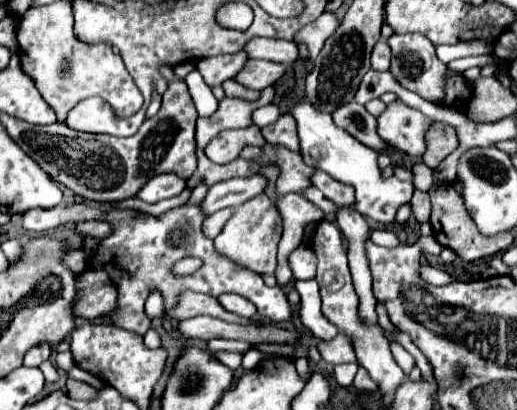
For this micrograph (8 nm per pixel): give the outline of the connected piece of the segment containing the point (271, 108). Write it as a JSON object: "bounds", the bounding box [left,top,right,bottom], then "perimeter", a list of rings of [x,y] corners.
{"bounds":[252,104,280,128],"perimeter":[[[268,104],[268,106],[264,106],[264,108],[258,108],[258,110],[254,112],[254,116],[252,116],[254,124],[260,126],[260,128],[276,122],[278,118],[280,118],[280,108],[278,108],[276,104]]]}

